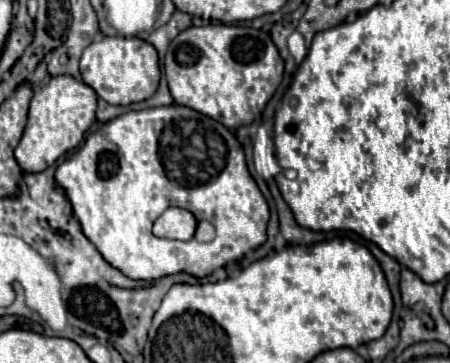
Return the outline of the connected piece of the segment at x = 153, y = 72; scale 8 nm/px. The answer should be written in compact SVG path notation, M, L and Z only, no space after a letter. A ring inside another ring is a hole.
M100 37L90 43L80 59L82 81L96 91L100 99L110 105L130 105L140 103L154 95L160 83L160 65L156 49L142 39L126 37Z

